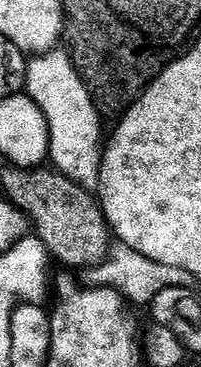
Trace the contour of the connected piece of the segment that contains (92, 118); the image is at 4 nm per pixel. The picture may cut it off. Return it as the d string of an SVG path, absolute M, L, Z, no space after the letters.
M61 50L34 57L28 63L25 92L46 118L49 158L57 172L88 190L96 189L103 151L103 135L99 124L101 114L83 78L76 72L73 61Z

